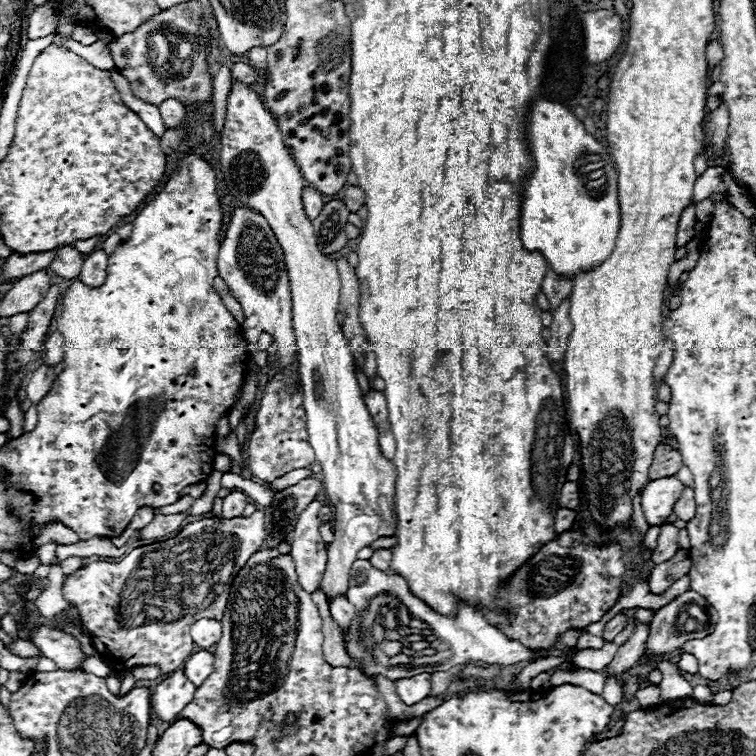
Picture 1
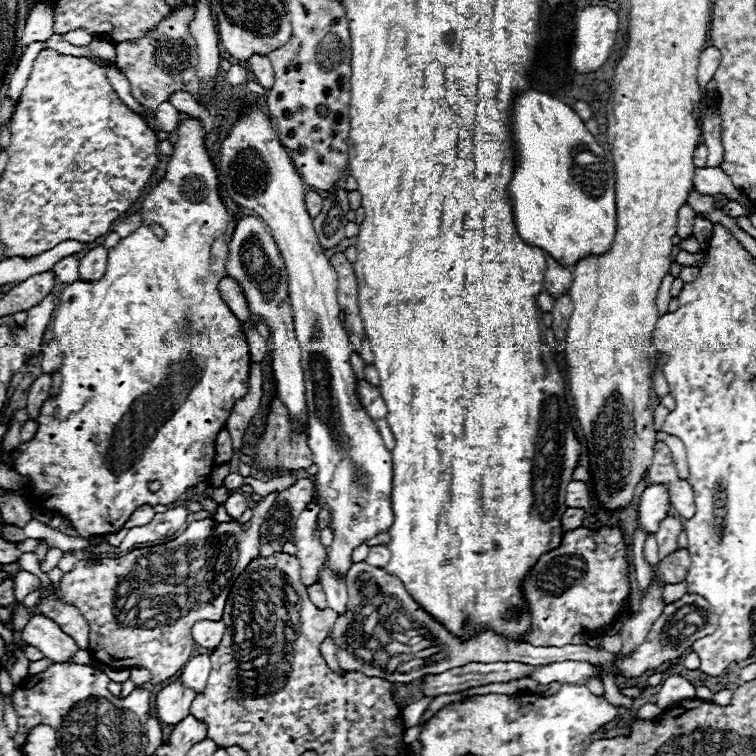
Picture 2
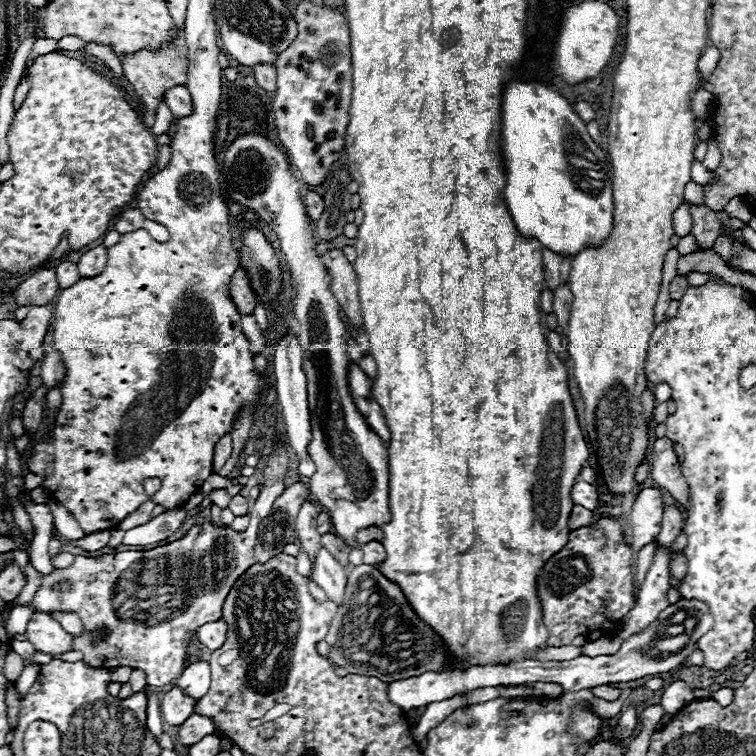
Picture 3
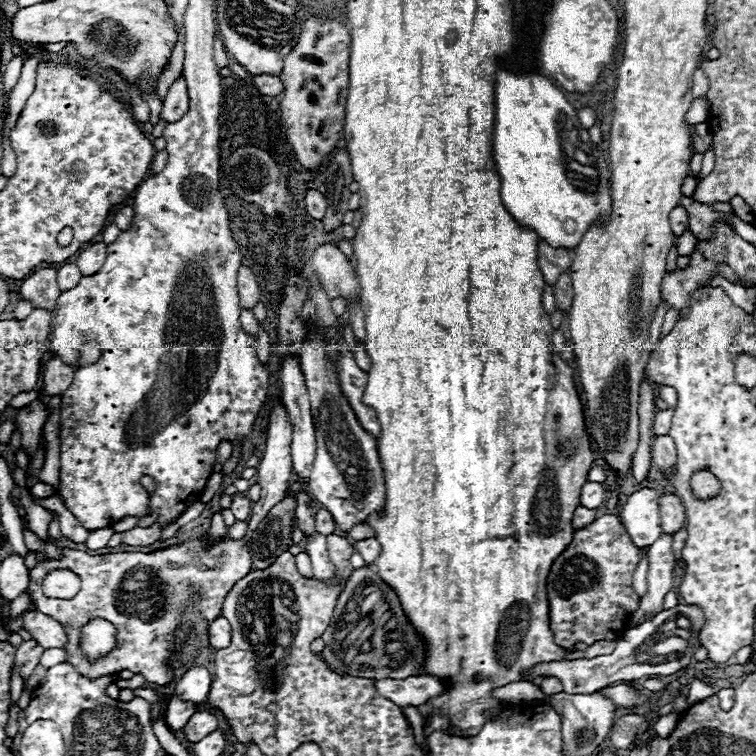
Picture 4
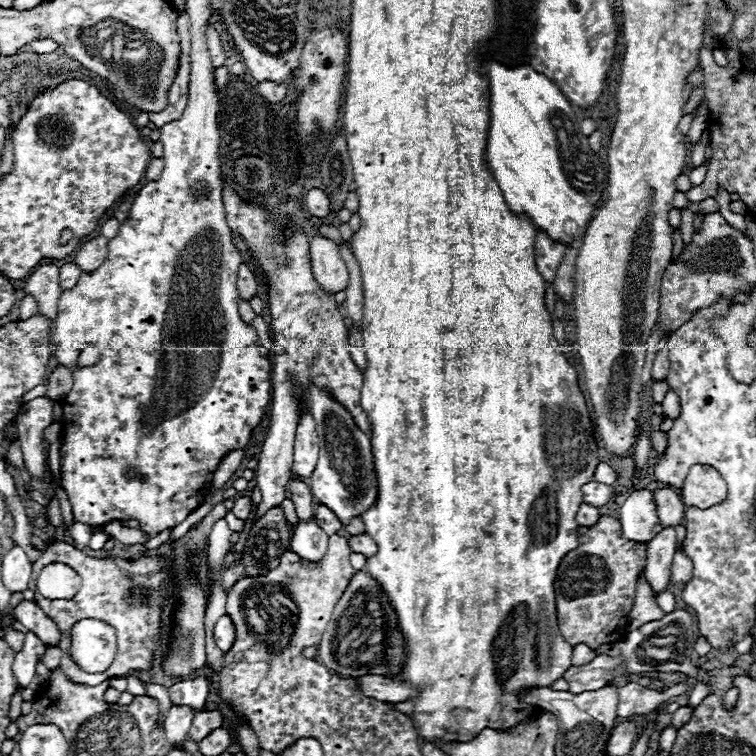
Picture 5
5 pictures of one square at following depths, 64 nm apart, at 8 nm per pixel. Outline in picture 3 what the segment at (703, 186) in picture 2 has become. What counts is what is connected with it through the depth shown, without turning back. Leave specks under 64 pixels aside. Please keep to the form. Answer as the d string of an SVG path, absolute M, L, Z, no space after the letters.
M694 160L694 164L692 164L692 180L696 182L696 184L700 184L700 186L706 186L706 184L716 184L718 180L712 180L712 172L710 170L706 170L700 162L696 162Z

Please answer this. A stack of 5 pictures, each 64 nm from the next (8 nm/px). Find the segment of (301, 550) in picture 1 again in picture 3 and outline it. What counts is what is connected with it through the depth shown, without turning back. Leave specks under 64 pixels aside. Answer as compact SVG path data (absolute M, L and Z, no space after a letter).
M304 502L304 506L298 512L296 526L294 526L294 532L300 540L302 550L308 554L312 568L314 568L314 560L316 560L318 548L320 548L320 534L316 530L316 516L318 516L316 506L312 502Z

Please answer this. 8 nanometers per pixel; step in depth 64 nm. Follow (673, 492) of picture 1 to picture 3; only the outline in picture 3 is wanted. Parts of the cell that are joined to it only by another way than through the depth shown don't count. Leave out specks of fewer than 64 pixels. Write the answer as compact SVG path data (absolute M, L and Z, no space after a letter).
M644 488L628 514L628 530L632 534L630 546L634 550L640 550L644 544L656 540L660 532L660 522L664 516L664 490L660 488Z

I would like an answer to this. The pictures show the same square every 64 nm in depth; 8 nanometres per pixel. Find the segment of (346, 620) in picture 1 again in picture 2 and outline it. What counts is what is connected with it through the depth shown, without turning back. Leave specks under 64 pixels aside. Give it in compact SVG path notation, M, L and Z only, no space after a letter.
M328 570L322 572L320 576L320 584L326 592L328 598L328 606L336 612L336 614L346 614L348 612L348 594L346 594L346 584L342 580L336 580Z

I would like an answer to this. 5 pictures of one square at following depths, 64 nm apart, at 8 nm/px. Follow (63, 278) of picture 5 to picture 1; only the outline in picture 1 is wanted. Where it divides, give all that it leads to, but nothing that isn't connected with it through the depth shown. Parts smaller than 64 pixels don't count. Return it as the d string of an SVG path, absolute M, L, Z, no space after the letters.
M66 244L66 246L56 248L56 256L54 256L52 264L48 266L48 270L70 280L80 274L82 264L84 264L84 254L78 252L72 244Z

